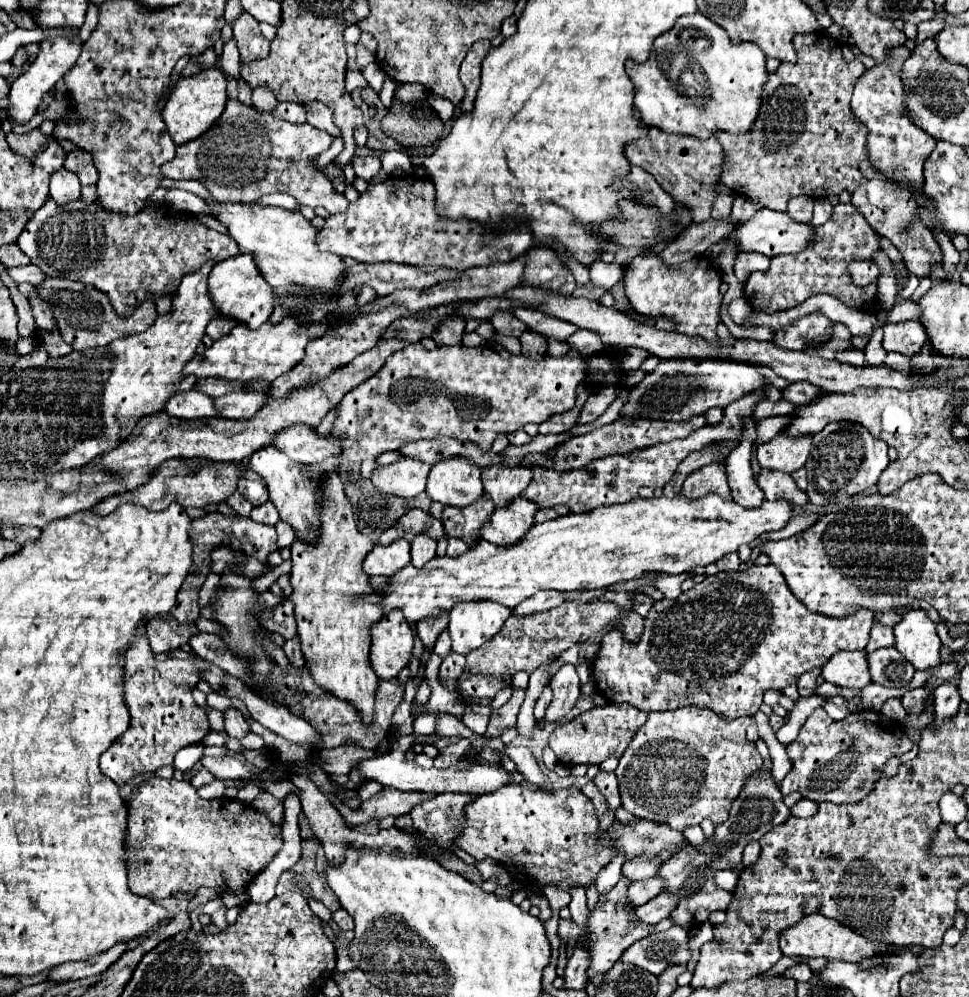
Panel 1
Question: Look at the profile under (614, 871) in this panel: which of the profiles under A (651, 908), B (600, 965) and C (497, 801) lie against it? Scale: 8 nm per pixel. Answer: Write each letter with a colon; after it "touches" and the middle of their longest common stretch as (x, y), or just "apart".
A: apart
B: touches (611, 888)
C: touches (610, 862)

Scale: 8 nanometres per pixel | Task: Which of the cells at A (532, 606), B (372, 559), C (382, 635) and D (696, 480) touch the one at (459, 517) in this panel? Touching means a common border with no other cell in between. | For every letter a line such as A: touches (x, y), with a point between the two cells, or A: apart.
A: apart
B: apart
C: apart
D: apart

